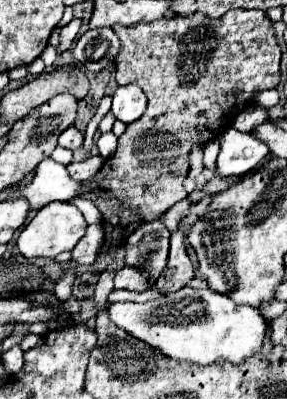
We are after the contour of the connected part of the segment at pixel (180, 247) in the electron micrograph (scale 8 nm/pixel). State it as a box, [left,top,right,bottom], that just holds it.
[155,229,193,293]

